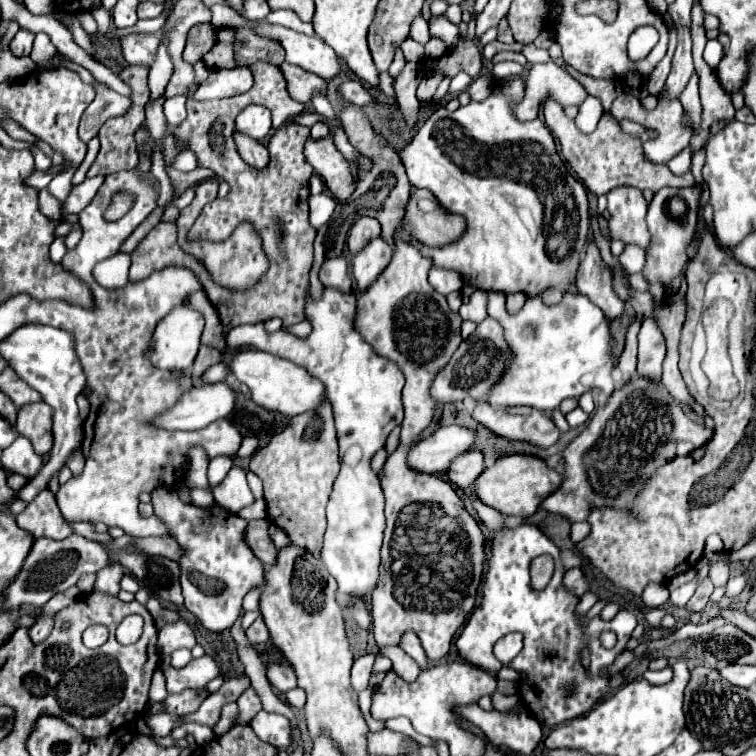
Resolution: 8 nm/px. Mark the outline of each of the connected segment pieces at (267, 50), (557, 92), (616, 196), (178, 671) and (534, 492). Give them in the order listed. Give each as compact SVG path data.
M233 28L235 30L235 56L239 66L249 66L257 60L279 66L285 60L285 50L273 38L259 36L249 28Z
M533 64L525 78L525 94L519 102L511 104L511 112L521 122L535 120L541 102L547 97L560 98L560 104L566 108L571 105L580 106L587 92L567 70L559 68L557 64Z
M629 186L615 188L607 194L607 202L607 210L611 214L611 240L623 240L625 244L639 244L641 248L647 248L649 230L645 226L645 212L648 202L645 202L641 190Z
M205 654L197 660L191 660L183 668L175 668L169 664L163 668L163 674L167 680L167 692L175 694L175 692L183 692L187 688L193 688L193 690L203 688L211 680L223 676L223 670L209 654Z
M511 454L511 456L499 458L491 468L487 468L477 478L475 492L479 500L499 510L501 514L529 518L539 510L545 496L549 496L551 492L555 492L555 488L559 488L559 484L563 484L563 474L549 468L543 458L529 456L529 454Z

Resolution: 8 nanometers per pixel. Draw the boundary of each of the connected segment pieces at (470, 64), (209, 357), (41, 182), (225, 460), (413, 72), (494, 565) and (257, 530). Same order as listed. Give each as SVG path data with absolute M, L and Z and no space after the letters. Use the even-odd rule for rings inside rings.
M461 34L461 36L459 36L459 44L457 44L455 48L447 50L437 62L425 62L425 72L431 72L431 70L435 70L435 68L443 70L445 76L455 76L457 72L463 70L463 72L467 72L467 74L473 78L473 76L477 76L479 70L481 70L481 52L479 52L479 48L477 48L473 42L465 42L465 34Z
M201 346L197 358L195 358L195 364L193 364L193 382L195 384L203 384L201 376L205 374L207 368L211 368L213 364L221 362L221 350L217 348L211 348L211 346Z
M35 172L35 174L27 180L27 184L29 184L29 186L35 186L37 190L41 190L41 188L45 188L53 178L55 178L53 172Z
M217 456L209 462L207 477L211 486L217 486L225 476L227 472L231 470L233 466L233 458L231 456Z
M407 62L393 78L393 88L395 88L395 98L403 110L403 116L407 118L407 124L413 126L417 122L417 110L419 110L419 100L415 96L415 90L423 78L421 64L417 62Z
M519 524L513 528L507 526L497 532L491 532L487 580L481 588L479 608L473 610L461 636L455 642L457 652L465 662L487 672L499 672L503 664L493 654L495 642L509 632L521 632L525 636L523 650L511 660L509 668L521 672L521 678L517 682L517 696L543 728L551 728L561 722L569 722L573 718L583 716L609 692L611 680L603 670L609 668L617 660L617 656L625 652L625 646L637 626L637 616L631 610L619 612L609 622L605 622L601 616L595 616L585 624L585 614L575 612L579 598L563 586L565 572L567 568L561 562L559 548L537 526ZM541 554L553 556L555 574L545 590L533 590L529 580L529 566L533 558ZM605 630L617 634L617 646L613 646L611 650L603 648L599 640L601 632ZM583 644L589 644L591 648L591 666L587 670L581 666L579 658L579 648ZM571 680L575 682L575 694L565 698L563 684Z
M253 520L245 530L245 542L247 542L247 546L253 550L253 554L265 564L265 566L269 566L269 564L273 564L273 560L275 560L275 554L277 554L277 548L273 546L273 542L271 542L271 538L269 538L269 534L267 534L267 528L269 528L269 524L265 522L265 520Z

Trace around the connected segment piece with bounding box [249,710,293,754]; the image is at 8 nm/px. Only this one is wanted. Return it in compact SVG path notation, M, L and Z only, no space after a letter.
M261 710L249 724L261 740L271 742L277 748L281 748L279 754L287 754L293 740L291 740L291 726L285 716Z

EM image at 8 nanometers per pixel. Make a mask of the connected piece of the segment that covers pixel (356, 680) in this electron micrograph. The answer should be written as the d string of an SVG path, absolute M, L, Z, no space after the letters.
M381 652L363 654L361 658L355 660L355 664L353 664L353 668L351 668L351 684L353 684L355 692L361 692L361 690L367 688L369 676L371 676L371 668L373 668L377 656L381 656Z

